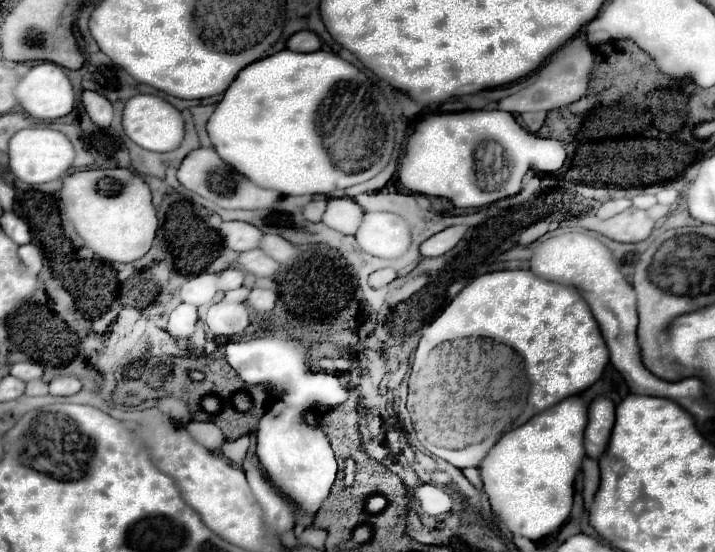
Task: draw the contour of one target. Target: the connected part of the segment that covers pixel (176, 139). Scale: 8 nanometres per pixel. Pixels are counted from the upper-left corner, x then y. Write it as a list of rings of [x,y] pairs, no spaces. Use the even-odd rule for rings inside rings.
[[[137,94],[125,102],[121,118],[125,134],[141,148],[151,152],[171,152],[183,140],[183,118],[167,100],[153,94]]]

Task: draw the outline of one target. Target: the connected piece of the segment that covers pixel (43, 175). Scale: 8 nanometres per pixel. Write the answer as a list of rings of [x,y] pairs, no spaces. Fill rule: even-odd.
[[[33,126],[19,130],[9,138],[9,170],[13,176],[25,184],[41,184],[51,182],[63,176],[75,158],[75,150],[69,142],[69,138],[57,130],[45,128],[45,126]]]

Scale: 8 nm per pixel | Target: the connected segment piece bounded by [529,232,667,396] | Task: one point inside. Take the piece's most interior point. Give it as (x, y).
(584, 263)

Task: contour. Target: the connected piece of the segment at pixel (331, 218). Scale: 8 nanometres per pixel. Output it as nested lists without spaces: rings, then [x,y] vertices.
[[[329,198],[321,222],[337,232],[355,234],[365,210],[351,198]]]

